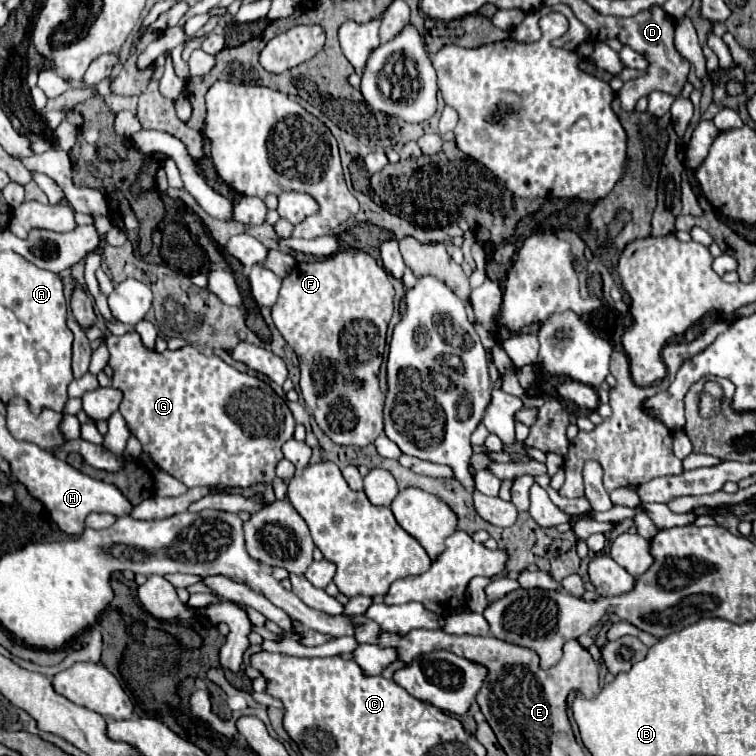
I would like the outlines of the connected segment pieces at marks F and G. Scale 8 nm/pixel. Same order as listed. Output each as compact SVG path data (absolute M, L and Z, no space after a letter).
M339 253L335 257L329 257L329 259L323 259L323 261L317 261L317 263L297 263L287 273L287 277L283 279L277 303L273 305L275 327L279 329L279 333L283 335L283 339L289 343L289 347L295 351L295 355L299 359L299 369L301 369L299 385L301 385L301 395L305 399L305 405L307 405L309 413L315 417L319 429L339 445L365 447L365 445L373 443L383 433L383 401L385 401L385 397L379 389L379 367L381 367L381 361L383 361L387 327L389 327L389 321L391 321L391 315L393 315L393 295L395 295L395 291L393 291L393 285L389 281L385 269L381 269L371 255L367 255L367 253L357 253L357 255Z
M137 331L119 337L107 335L105 343L111 353L111 387L123 391L119 413L127 421L129 431L143 445L143 453L147 453L161 471L173 475L187 487L209 487L217 491L229 487L247 489L259 483L273 483L275 465L283 459L281 447L285 441L293 439L295 423L287 403L279 399L279 395L267 383L263 383L259 377L237 371L217 355L205 355L195 345L185 345L175 351L165 349L163 353L157 353L155 349L143 345Z

